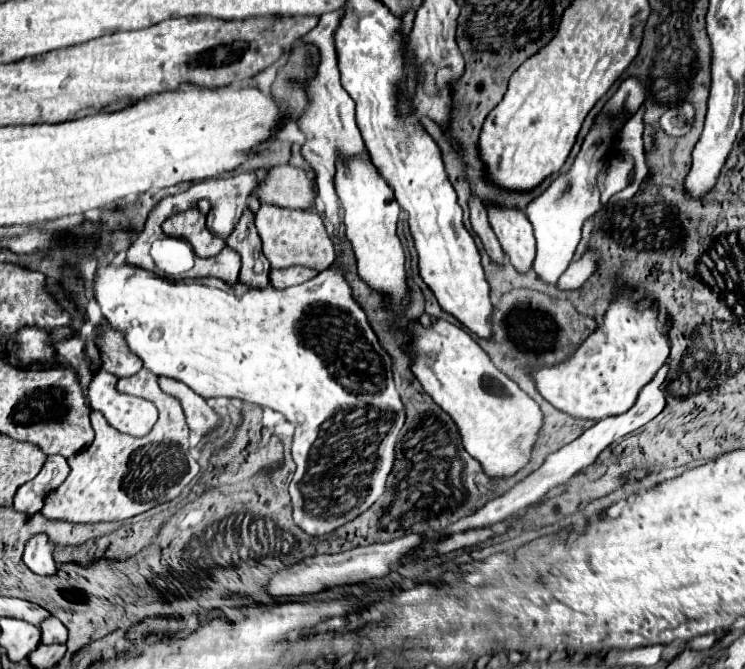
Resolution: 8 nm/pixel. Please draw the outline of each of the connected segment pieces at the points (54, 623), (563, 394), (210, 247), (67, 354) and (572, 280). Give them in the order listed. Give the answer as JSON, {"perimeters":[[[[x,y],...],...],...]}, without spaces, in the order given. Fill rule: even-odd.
{"perimeters":[[[[49,616],[45,618],[45,622],[41,622],[41,632],[43,632],[43,638],[41,642],[43,644],[53,644],[53,642],[65,642],[67,640],[67,628],[63,626],[63,622],[55,616]]],[[[629,284],[615,286],[615,300],[579,350],[563,364],[533,372],[537,390],[557,410],[573,418],[601,420],[605,416],[623,414],[635,404],[643,386],[649,384],[667,362],[671,324],[673,320],[669,316],[661,322],[661,310],[649,294],[637,292]]],[[[197,208],[175,214],[169,220],[165,220],[163,232],[167,236],[175,236],[175,238],[179,234],[179,238],[187,240],[193,246],[195,254],[201,258],[209,258],[209,256],[219,254],[223,250],[223,240],[215,238],[213,234],[207,232],[205,216],[201,216]]],[[[73,338],[73,340],[67,340],[67,342],[59,342],[57,346],[57,358],[61,362],[61,366],[71,366],[77,370],[79,374],[79,380],[81,380],[81,386],[87,394],[87,386],[93,378],[93,372],[91,372],[91,366],[87,366],[85,362],[85,356],[83,356],[83,342]]],[[[587,252],[581,258],[573,260],[571,266],[559,278],[559,282],[557,282],[559,288],[563,288],[563,290],[579,288],[595,272],[595,260],[597,260],[597,254],[595,252]]]]}

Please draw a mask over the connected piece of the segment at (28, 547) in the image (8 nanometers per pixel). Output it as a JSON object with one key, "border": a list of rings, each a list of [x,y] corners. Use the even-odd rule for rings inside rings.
{"border":[[[39,532],[33,534],[25,544],[23,562],[37,574],[55,574],[55,560],[53,560],[53,544],[49,542],[47,534]]]}

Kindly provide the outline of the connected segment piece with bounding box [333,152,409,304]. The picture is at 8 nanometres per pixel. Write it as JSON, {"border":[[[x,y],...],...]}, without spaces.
{"border":[[[367,152],[353,158],[337,158],[333,182],[341,202],[347,238],[357,256],[359,276],[371,288],[387,294],[393,304],[405,304],[409,298],[409,288],[405,282],[405,254],[397,238],[397,220],[401,208],[395,200],[393,188],[385,182],[385,178],[381,178],[381,172],[377,166],[373,166]]]}

